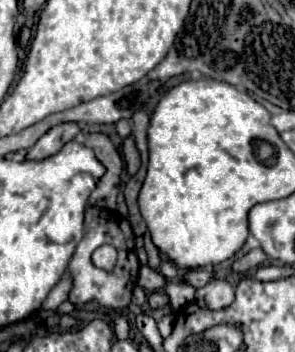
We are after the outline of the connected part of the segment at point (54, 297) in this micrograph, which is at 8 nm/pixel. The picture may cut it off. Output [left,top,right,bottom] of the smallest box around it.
[41,275,72,310]

